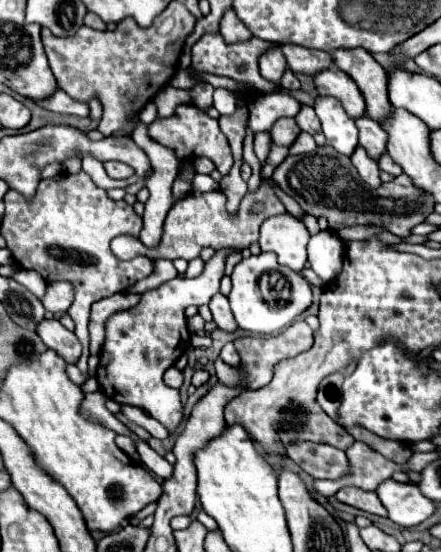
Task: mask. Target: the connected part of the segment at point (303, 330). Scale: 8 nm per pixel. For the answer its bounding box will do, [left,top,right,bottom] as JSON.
[235,321,313,389]

